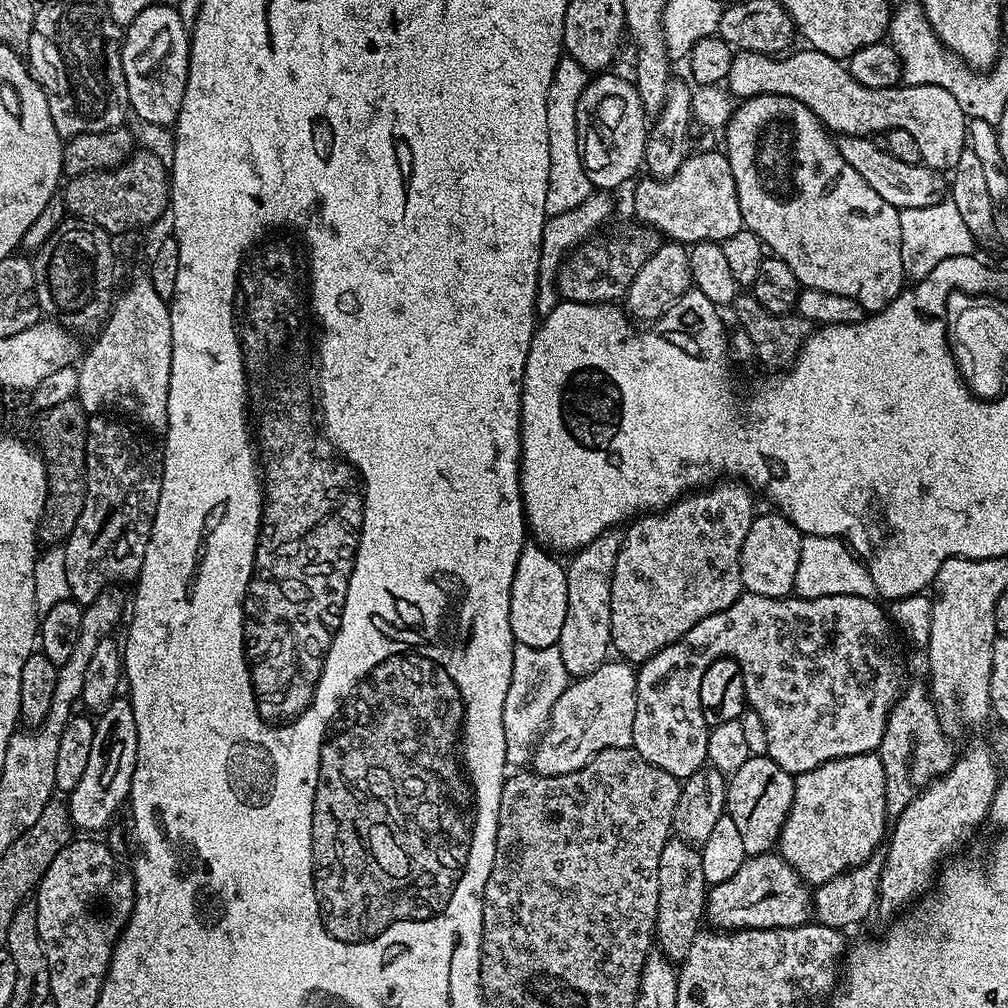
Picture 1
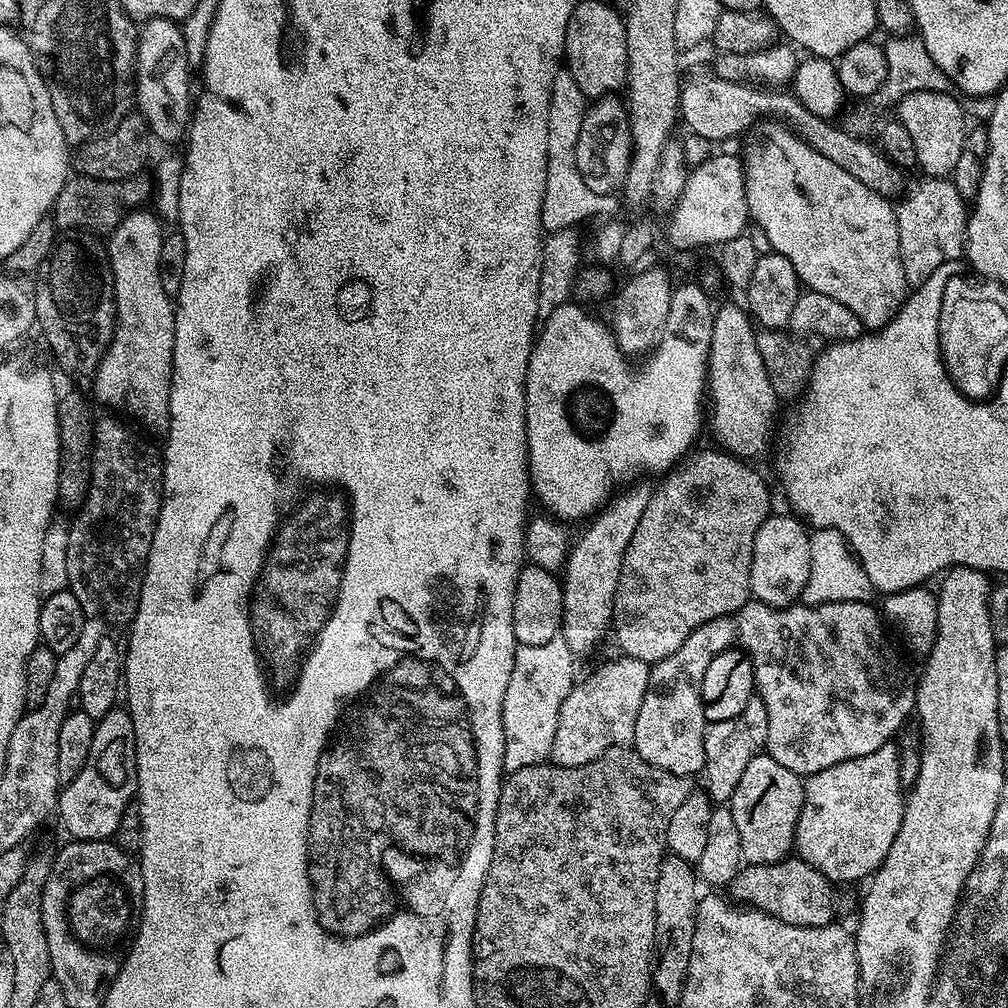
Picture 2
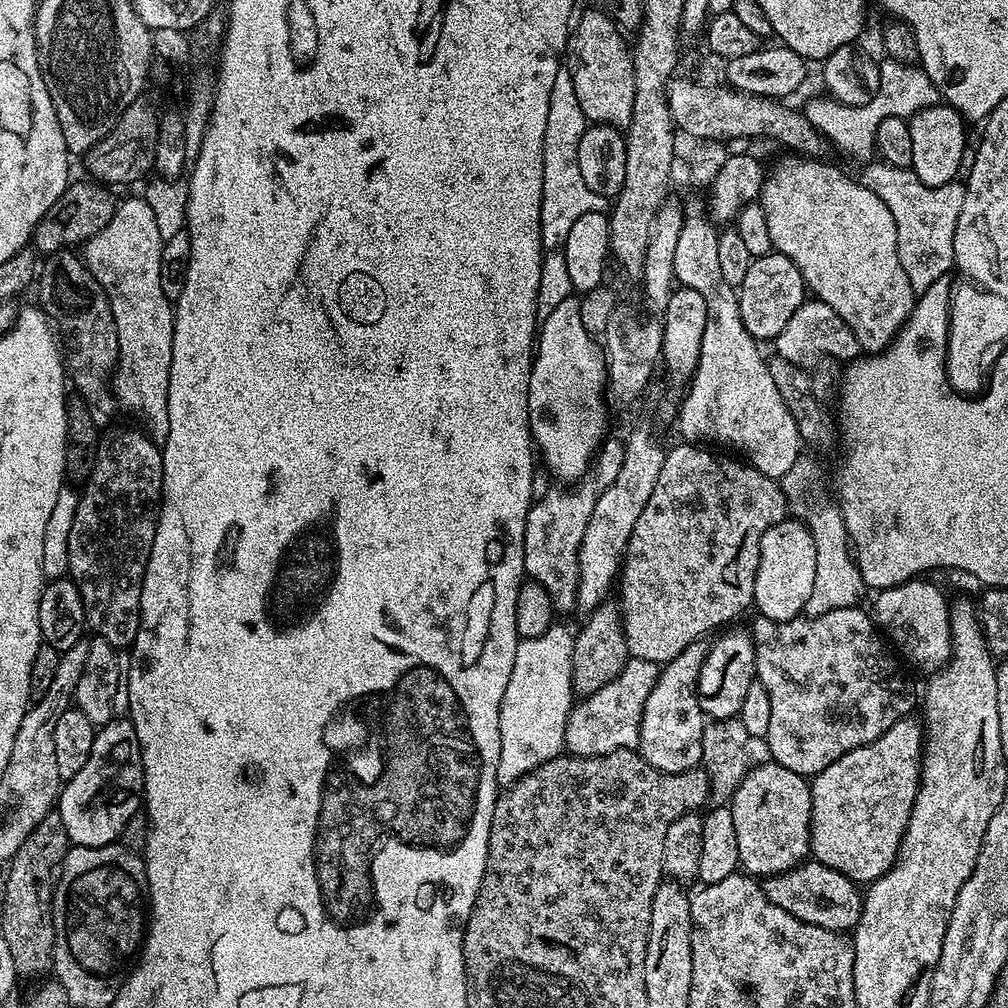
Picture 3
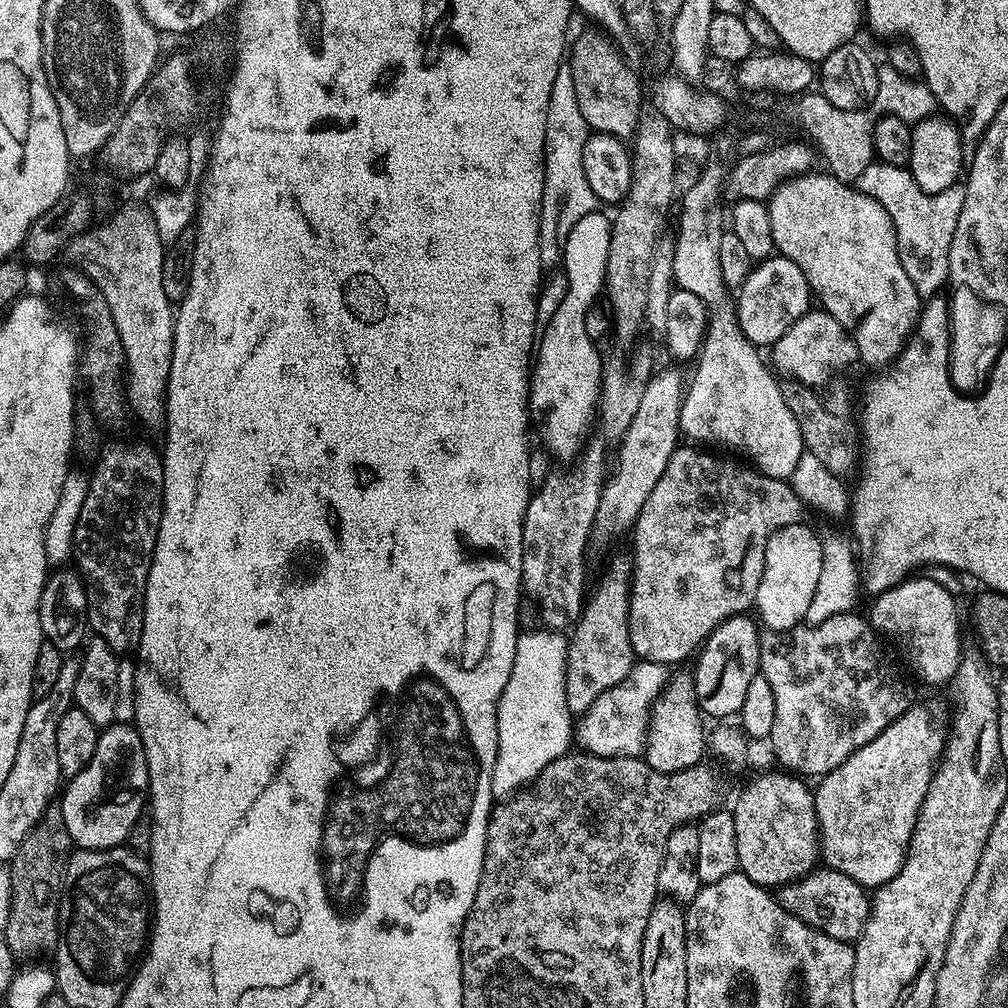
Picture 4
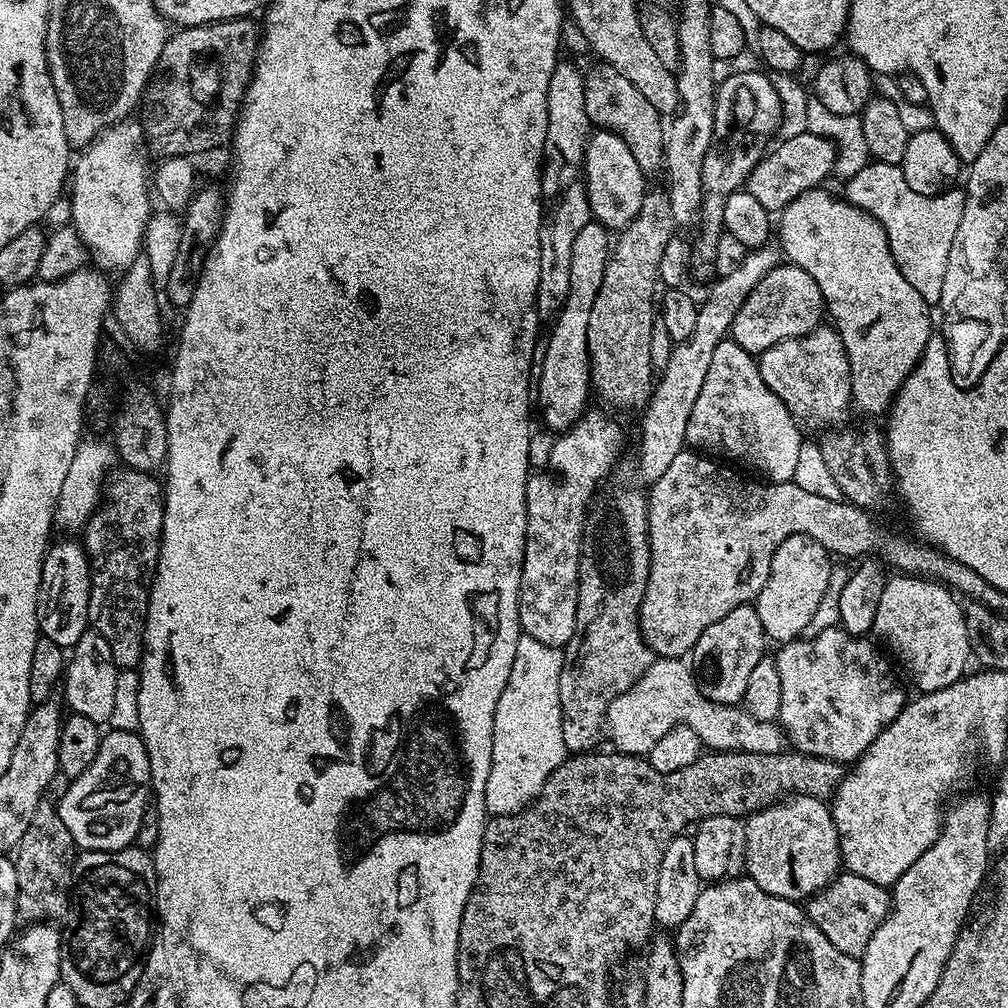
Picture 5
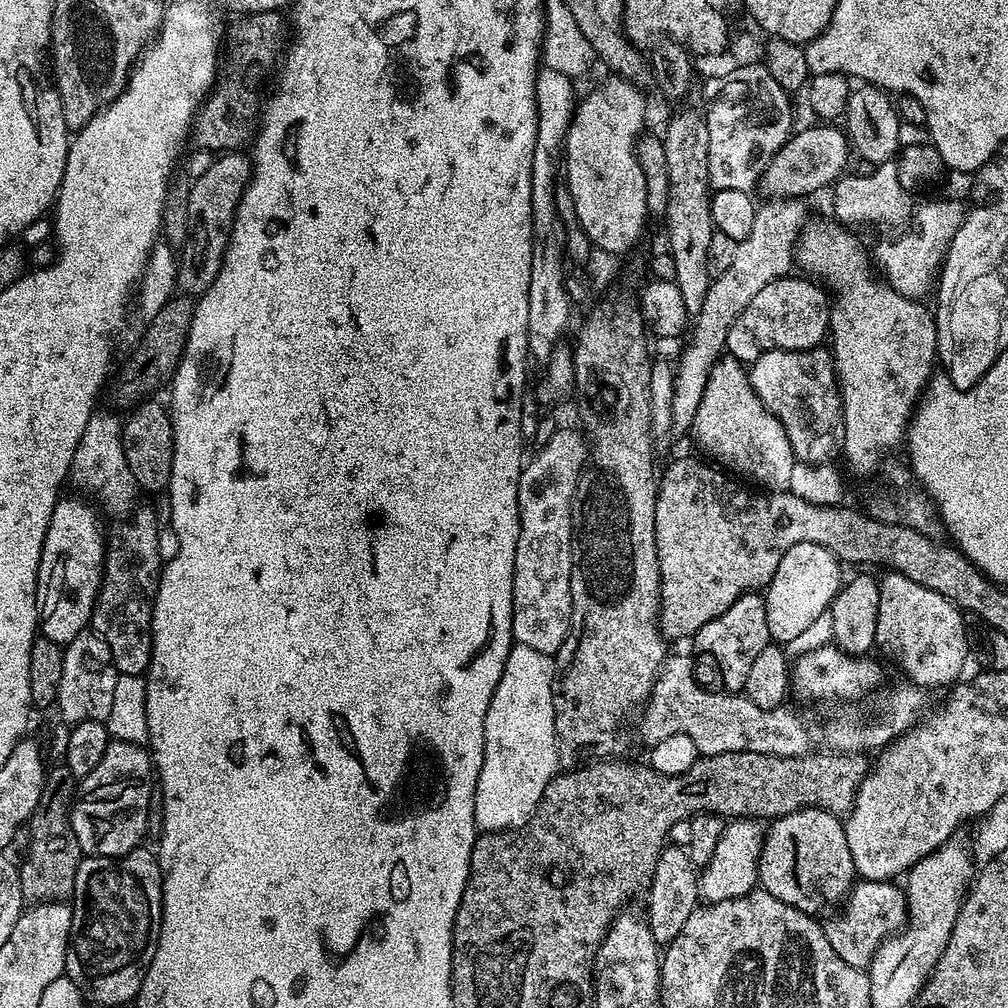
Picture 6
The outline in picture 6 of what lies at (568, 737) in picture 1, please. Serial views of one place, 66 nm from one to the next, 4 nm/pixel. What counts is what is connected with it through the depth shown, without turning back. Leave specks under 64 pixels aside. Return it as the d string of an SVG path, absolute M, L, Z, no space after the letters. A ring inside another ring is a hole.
M669 655L660 669L660 675L656 677L652 695L639 713L640 736L645 740L645 745L662 742L662 738L670 738L670 734L686 734L694 738L694 746L698 746L701 756L723 752L805 756L813 751L812 732L794 709L781 706L762 710L743 694L720 692L707 692L696 681L690 657Z

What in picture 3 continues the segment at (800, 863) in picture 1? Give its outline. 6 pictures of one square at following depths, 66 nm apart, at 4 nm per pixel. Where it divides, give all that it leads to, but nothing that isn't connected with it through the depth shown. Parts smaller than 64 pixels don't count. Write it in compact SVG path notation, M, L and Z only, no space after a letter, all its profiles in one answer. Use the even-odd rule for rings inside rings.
M905 718L894 722L886 734L861 748L850 750L838 762L811 777L811 855L857 882L871 882L892 868L910 822L920 789L922 745L926 736L921 725Z

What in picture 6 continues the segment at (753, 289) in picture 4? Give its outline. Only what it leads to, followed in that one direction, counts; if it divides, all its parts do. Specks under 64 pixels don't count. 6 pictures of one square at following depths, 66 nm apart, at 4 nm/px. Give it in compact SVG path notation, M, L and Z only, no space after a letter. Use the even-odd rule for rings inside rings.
M796 275L782 276L754 294L750 306L742 310L734 326L730 326L730 334L726 334L727 355L741 362L751 362L775 348L805 352L808 348L817 347L823 341L820 339L829 335L830 300L824 297L825 289L803 275Z

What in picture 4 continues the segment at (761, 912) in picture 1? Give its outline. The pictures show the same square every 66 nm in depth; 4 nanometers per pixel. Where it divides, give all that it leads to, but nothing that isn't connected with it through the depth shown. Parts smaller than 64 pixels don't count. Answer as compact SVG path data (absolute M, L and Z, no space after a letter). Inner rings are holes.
M827 866L815 870L779 889L778 899L782 907L810 927L817 928L835 940L855 942L859 940L871 912L869 893L854 878Z

